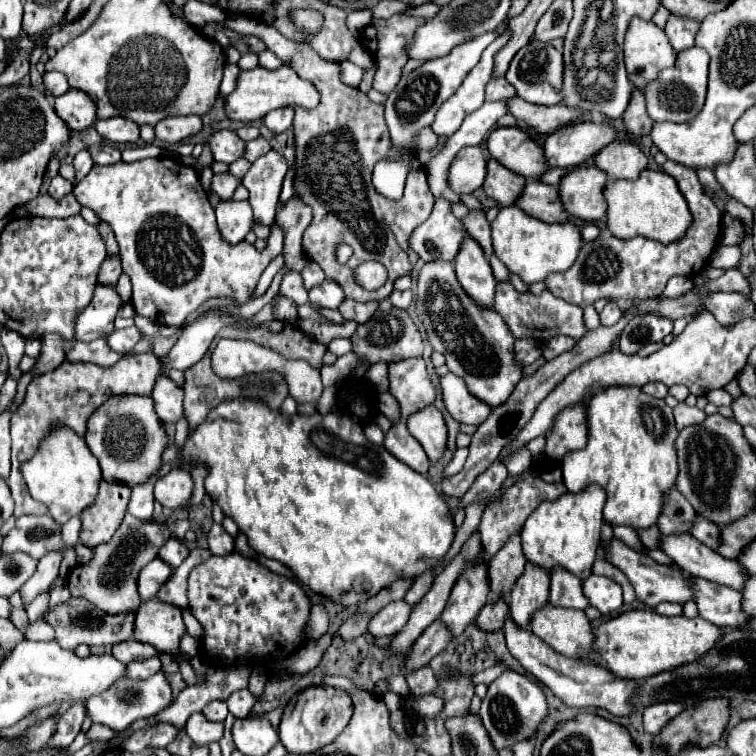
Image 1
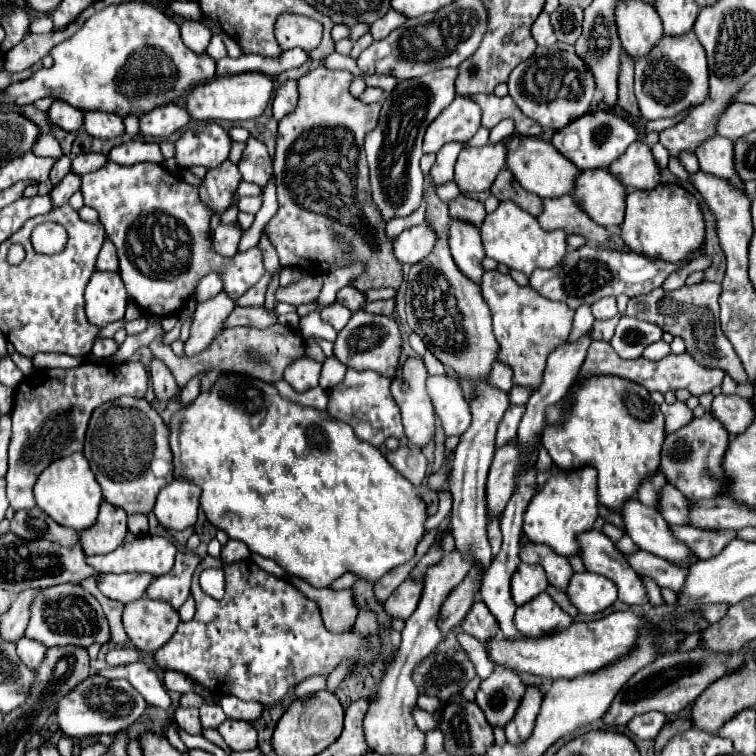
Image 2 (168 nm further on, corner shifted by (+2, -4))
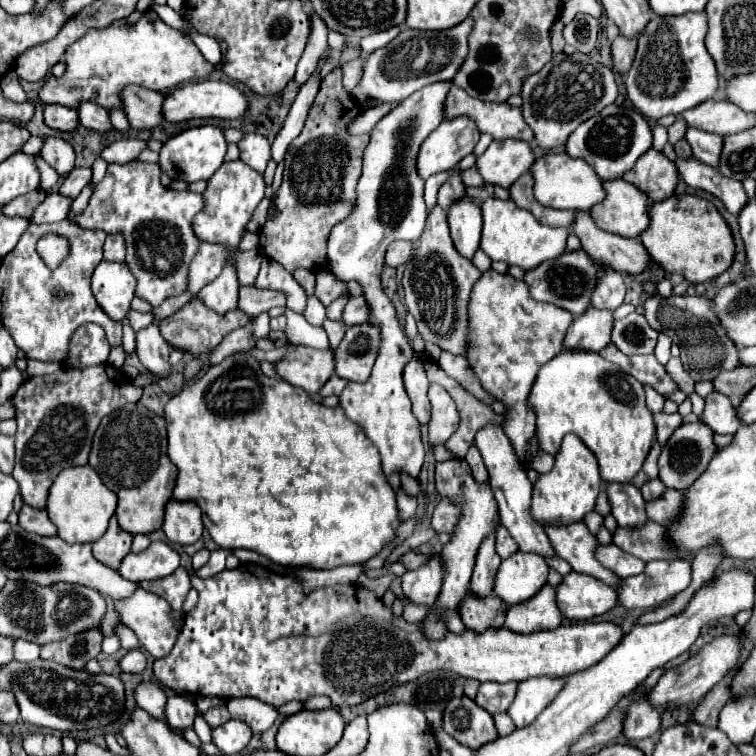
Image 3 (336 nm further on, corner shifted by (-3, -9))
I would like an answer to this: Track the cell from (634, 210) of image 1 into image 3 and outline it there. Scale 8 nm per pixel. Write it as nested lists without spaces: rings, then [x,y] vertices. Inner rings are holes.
[[[672,195],[648,207],[648,229],[640,235],[648,255],[666,271],[678,273],[688,281],[708,281],[726,271],[734,257],[734,239],[730,227],[718,209],[696,195]]]

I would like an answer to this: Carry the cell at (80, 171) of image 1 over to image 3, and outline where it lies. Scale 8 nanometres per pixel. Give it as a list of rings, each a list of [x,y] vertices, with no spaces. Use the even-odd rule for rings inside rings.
[[[52,191],[44,199],[44,203],[32,213],[30,221],[32,223],[54,223],[54,221],[62,221],[62,219],[68,217],[70,205],[72,205],[72,199],[60,197],[60,193],[54,193]]]

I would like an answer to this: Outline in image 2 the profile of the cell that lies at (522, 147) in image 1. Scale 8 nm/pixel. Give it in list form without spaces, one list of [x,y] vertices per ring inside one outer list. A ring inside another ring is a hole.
[[[513,136],[509,142],[509,154],[507,154],[507,168],[513,172],[515,180],[531,194],[537,194],[539,198],[557,198],[563,194],[571,194],[575,188],[575,180],[579,174],[579,168],[565,158],[551,142],[543,138],[523,138]]]

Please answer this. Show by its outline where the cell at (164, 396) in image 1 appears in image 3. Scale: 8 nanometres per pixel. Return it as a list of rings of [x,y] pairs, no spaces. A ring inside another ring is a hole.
[[[150,325],[142,331],[136,333],[136,355],[140,359],[140,363],[150,371],[156,373],[158,379],[166,379],[172,373],[172,365],[168,361],[172,347],[168,347],[168,343],[160,337],[158,327]]]

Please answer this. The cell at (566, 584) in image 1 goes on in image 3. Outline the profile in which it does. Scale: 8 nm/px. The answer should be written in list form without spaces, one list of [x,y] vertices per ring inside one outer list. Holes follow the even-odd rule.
[[[486,425],[476,433],[476,445],[482,453],[482,459],[488,467],[490,485],[494,491],[494,497],[500,507],[500,523],[510,531],[514,541],[518,543],[518,549],[522,553],[536,553],[540,557],[556,557],[552,553],[552,545],[548,541],[548,535],[530,515],[530,497],[532,497],[532,483],[526,477],[526,469],[518,461],[516,453],[512,453],[512,441],[508,441],[508,435],[498,425]]]

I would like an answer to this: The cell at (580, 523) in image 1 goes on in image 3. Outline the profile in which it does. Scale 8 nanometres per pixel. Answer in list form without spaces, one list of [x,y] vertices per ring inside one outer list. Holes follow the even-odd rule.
[[[566,435],[560,451],[556,453],[556,463],[552,471],[540,475],[532,491],[532,517],[538,525],[572,525],[582,521],[590,511],[594,511],[596,497],[602,487],[598,461],[592,461],[594,453],[576,437]]]

